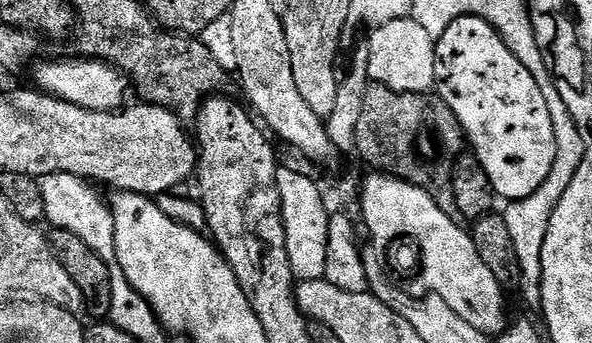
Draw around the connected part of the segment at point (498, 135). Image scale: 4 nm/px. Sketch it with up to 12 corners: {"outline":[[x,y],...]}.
{"outline":[[483,18],[435,44],[437,93],[500,199],[557,156],[537,80]]}

